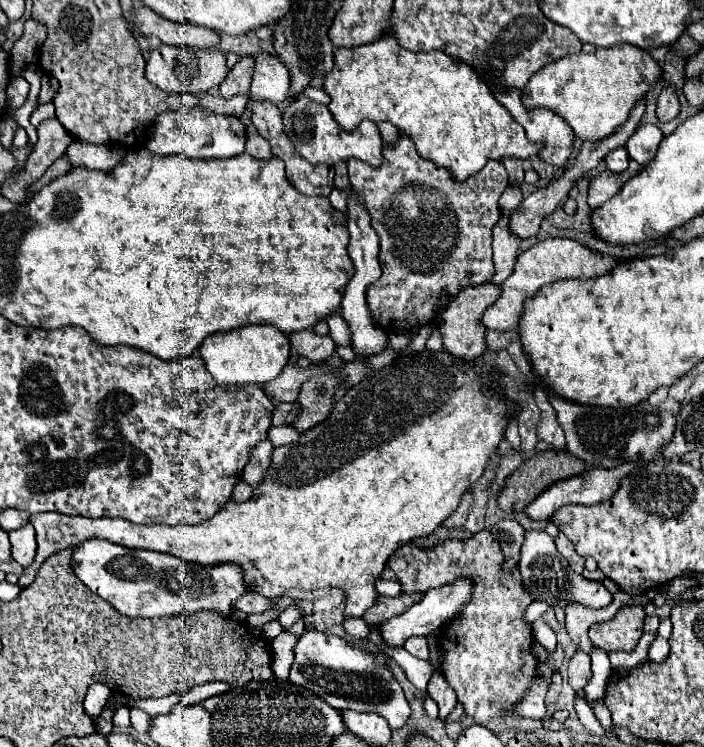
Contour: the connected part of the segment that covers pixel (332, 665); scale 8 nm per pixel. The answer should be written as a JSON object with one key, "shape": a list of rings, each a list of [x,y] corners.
{"shape":[[[307,630],[301,634],[295,646],[295,662],[291,666],[289,680],[293,684],[317,692],[317,696],[321,696],[327,704],[331,704],[337,710],[375,712],[383,716],[393,730],[397,730],[407,724],[411,708],[403,694],[401,684],[389,670],[387,660],[389,656],[385,652],[365,650],[329,632]]]}

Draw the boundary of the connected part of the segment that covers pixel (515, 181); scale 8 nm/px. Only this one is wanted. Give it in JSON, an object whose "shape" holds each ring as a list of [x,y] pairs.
{"shape":[[[503,158],[501,160],[505,164],[505,170],[509,174],[509,182],[513,186],[521,186],[523,184],[523,164],[517,158]]]}

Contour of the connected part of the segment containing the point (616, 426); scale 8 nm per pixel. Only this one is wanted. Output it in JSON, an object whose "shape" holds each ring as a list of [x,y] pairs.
{"shape":[[[551,396],[549,402],[557,412],[557,420],[565,432],[567,448],[573,456],[581,458],[589,468],[615,468],[625,462],[653,462],[663,456],[661,448],[669,444],[675,432],[677,416],[669,410],[651,408],[649,404],[635,404],[629,408],[629,420],[625,412],[599,406],[581,406],[575,402],[565,402],[563,398]]]}

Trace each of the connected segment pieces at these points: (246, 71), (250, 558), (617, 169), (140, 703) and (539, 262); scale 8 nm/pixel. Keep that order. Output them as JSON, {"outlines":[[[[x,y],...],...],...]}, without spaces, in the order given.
{"outlines":[[[[243,56],[229,72],[227,78],[221,82],[219,92],[223,98],[233,98],[237,94],[247,94],[251,86],[251,74],[253,74],[253,58]]],[[[423,350],[419,354],[411,354],[411,356],[401,356],[397,358],[393,364],[381,368],[381,370],[373,370],[361,384],[349,388],[345,392],[345,396],[335,402],[335,408],[333,412],[329,414],[329,418],[321,424],[317,424],[313,430],[307,430],[305,434],[301,434],[301,438],[291,444],[291,446],[279,446],[273,450],[271,454],[271,466],[269,466],[269,472],[265,476],[265,480],[253,490],[253,498],[249,498],[247,502],[235,502],[235,500],[229,500],[229,504],[225,504],[225,508],[221,508],[213,518],[201,522],[201,524],[195,524],[195,526],[189,526],[189,524],[183,524],[183,526],[167,526],[167,524],[133,524],[129,520],[123,520],[123,518],[83,518],[83,516],[67,516],[67,514],[53,514],[53,512],[45,512],[45,514],[33,514],[31,516],[31,524],[37,532],[37,556],[33,560],[31,566],[27,566],[23,570],[23,574],[19,576],[19,586],[25,588],[29,586],[35,576],[37,576],[37,570],[39,566],[51,556],[51,554],[57,554],[65,548],[71,548],[71,546],[77,546],[79,542],[85,542],[89,538],[103,538],[103,540],[109,540],[109,542],[115,542],[115,544],[121,544],[121,546],[127,546],[127,548],[143,548],[143,550],[153,550],[153,552],[165,552],[165,554],[173,554],[173,556],[179,556],[181,560],[185,562],[193,562],[193,564],[203,564],[203,566],[213,566],[213,564],[237,564],[243,568],[245,572],[245,584],[249,590],[269,598],[269,600],[275,600],[279,596],[285,596],[287,590],[291,588],[301,588],[301,590],[319,590],[319,588],[331,587],[339,588],[345,592],[345,616],[357,616],[361,618],[365,614],[365,610],[371,608],[377,600],[379,600],[379,594],[375,590],[375,580],[381,576],[389,556],[401,548],[403,544],[409,544],[413,538],[421,538],[421,536],[429,536],[437,526],[441,526],[441,522],[451,516],[451,512],[457,508],[459,504],[459,498],[471,488],[471,480],[473,480],[473,474],[475,474],[475,480],[481,478],[485,466],[487,466],[487,460],[489,456],[497,450],[497,444],[501,442],[503,438],[503,430],[505,430],[505,424],[511,416],[511,404],[497,396],[497,398],[487,398],[481,394],[481,388],[483,388],[483,378],[495,378],[495,374],[479,374],[475,372],[473,368],[465,370],[463,372],[463,366],[465,362],[463,360],[457,360],[455,356],[449,356],[447,352],[429,352],[429,350]]],[[[609,152],[603,160],[605,160],[605,166],[611,174],[623,174],[629,166],[627,152]]],[[[169,694],[165,698],[147,698],[147,700],[133,700],[133,698],[125,698],[127,706],[133,708],[143,708],[145,712],[149,712],[151,716],[157,716],[157,714],[165,714],[169,712],[175,704],[179,704],[179,696],[181,694]]],[[[565,238],[543,240],[517,256],[515,266],[513,266],[513,274],[505,282],[499,284],[501,294],[499,294],[497,302],[493,306],[489,306],[487,312],[483,312],[481,324],[487,330],[499,330],[499,332],[513,334],[517,328],[517,322],[521,318],[521,310],[523,310],[525,300],[535,296],[545,284],[553,284],[557,280],[569,280],[569,278],[577,278],[577,280],[597,278],[597,276],[607,274],[615,264],[617,264],[615,258],[595,254],[575,240],[565,240]]]]}

